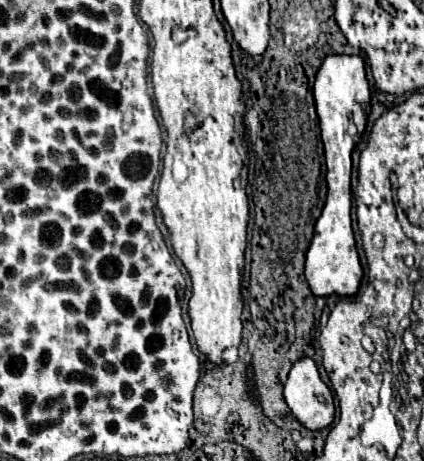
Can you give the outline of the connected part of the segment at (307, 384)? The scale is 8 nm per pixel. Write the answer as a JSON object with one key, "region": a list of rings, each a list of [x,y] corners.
{"region":[[[302,358],[298,360],[290,374],[288,374],[288,380],[284,384],[284,400],[288,404],[288,408],[292,410],[292,414],[296,416],[296,420],[308,428],[308,430],[322,430],[322,428],[328,428],[334,420],[334,402],[332,402],[332,392],[330,388],[322,382],[320,374],[318,374],[318,368],[314,364],[314,360],[310,358]]]}

